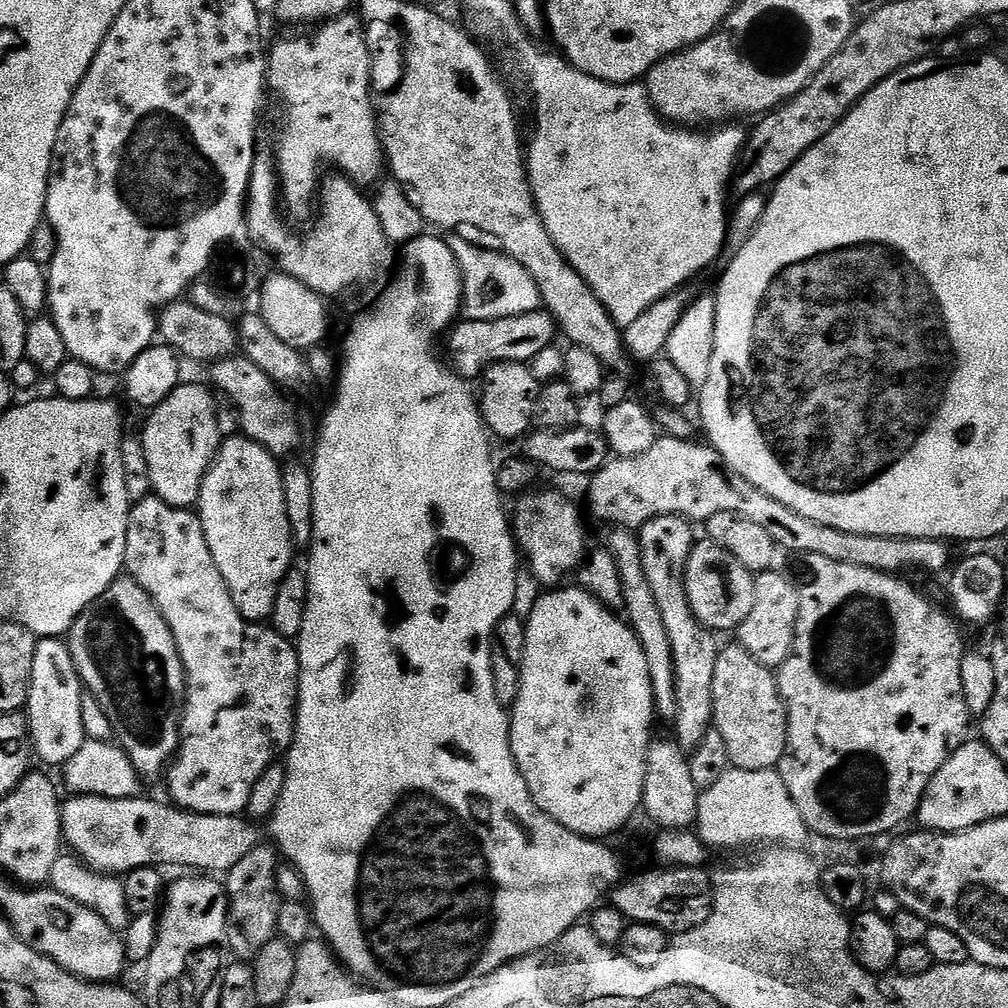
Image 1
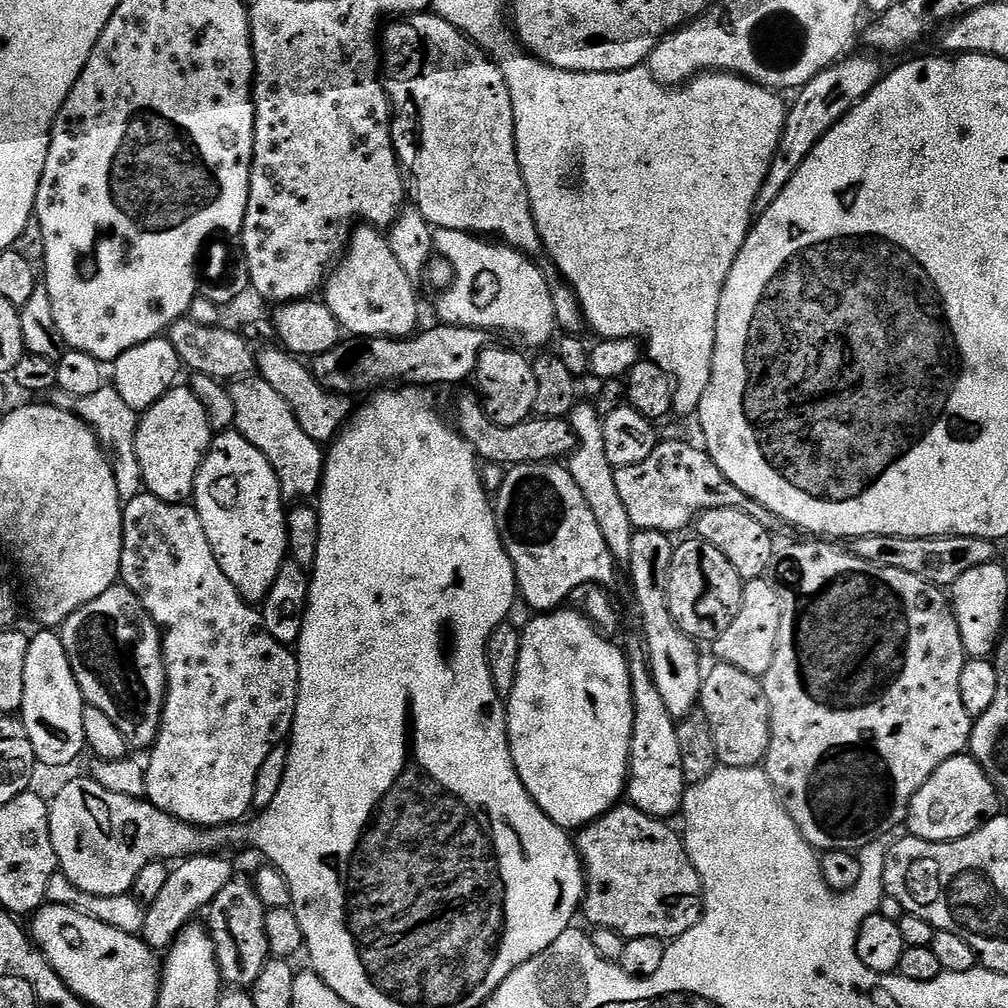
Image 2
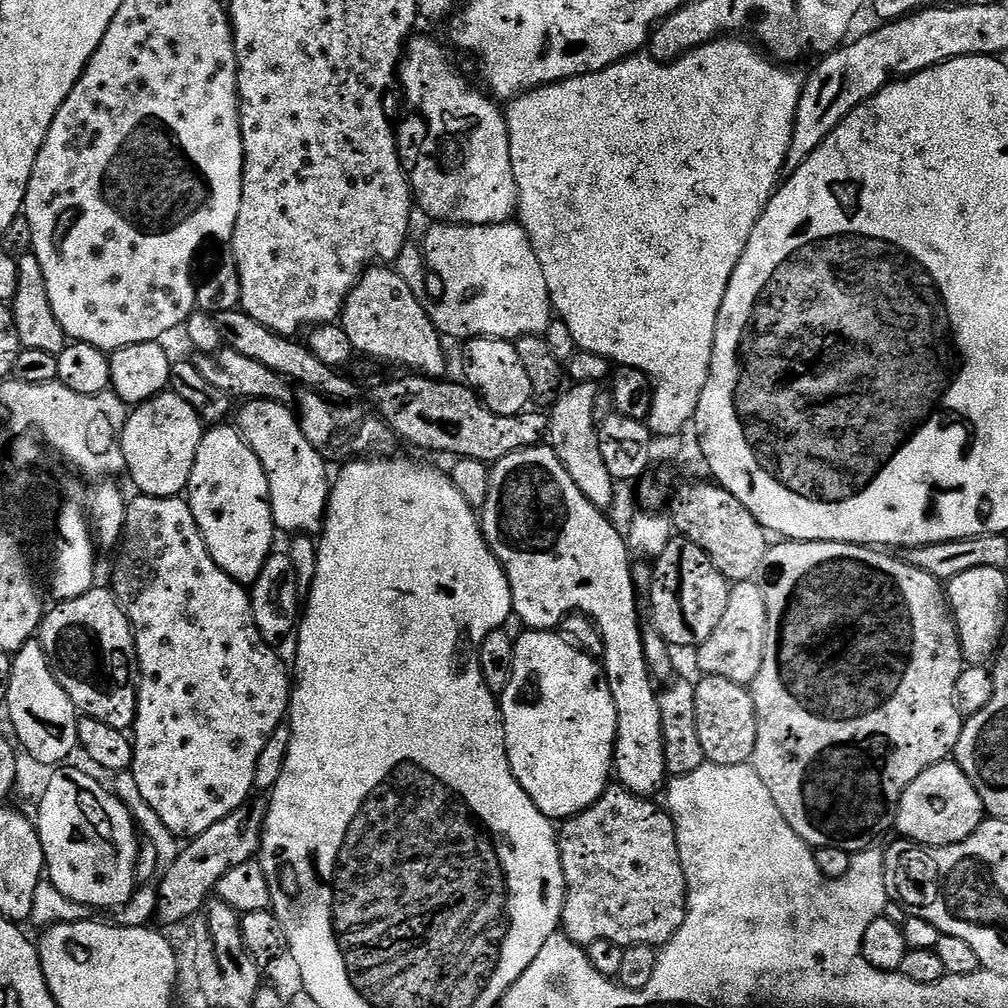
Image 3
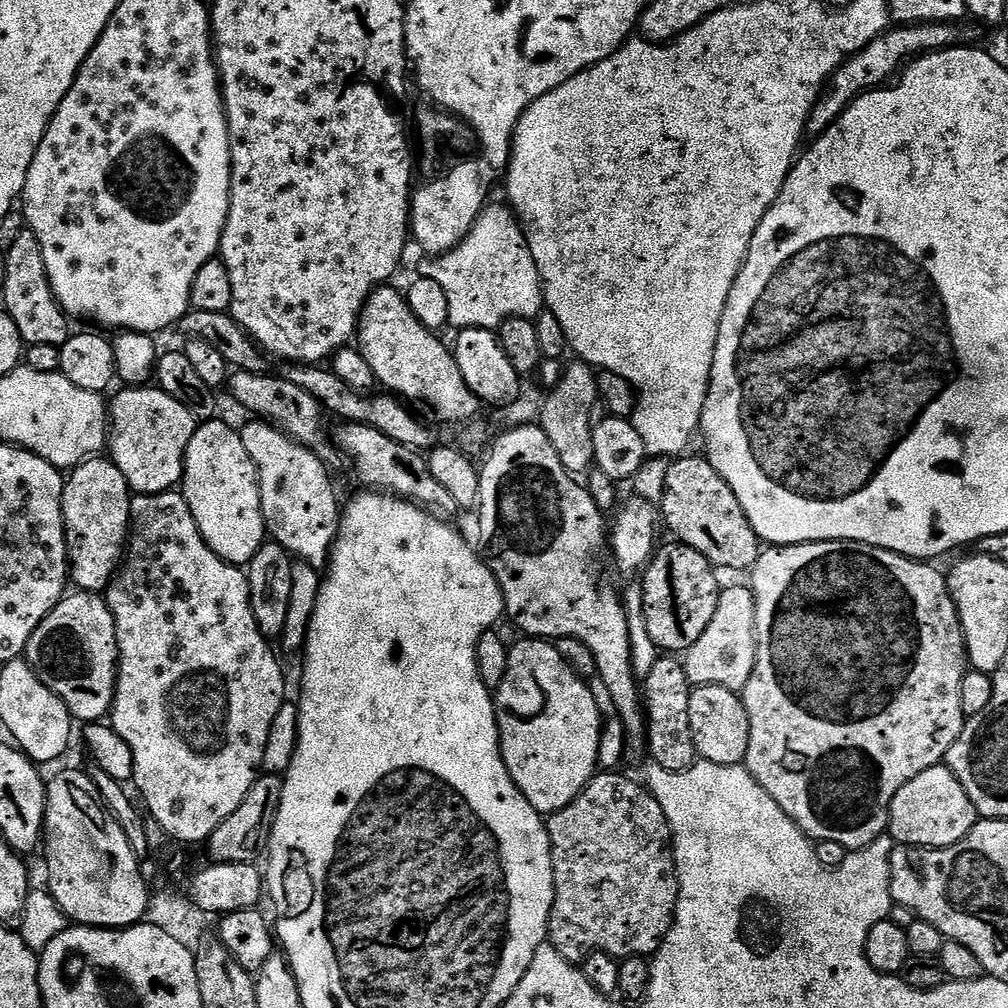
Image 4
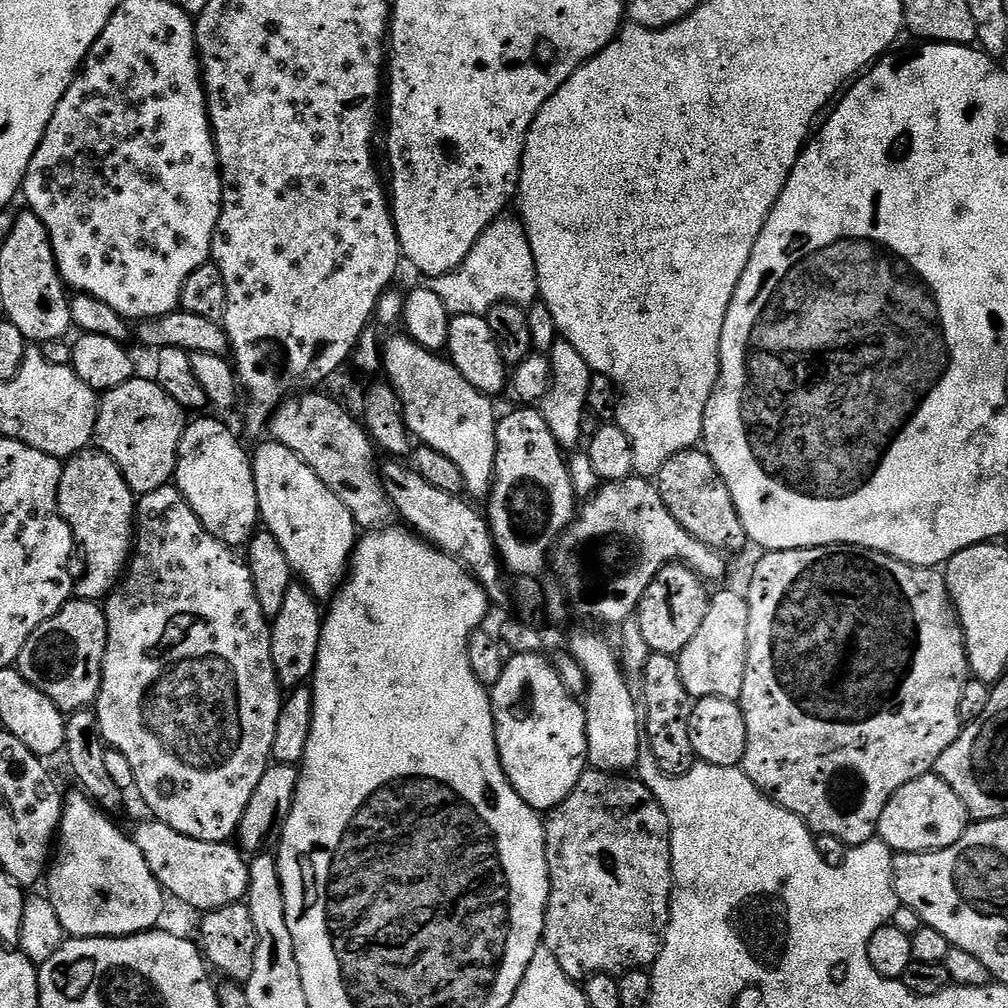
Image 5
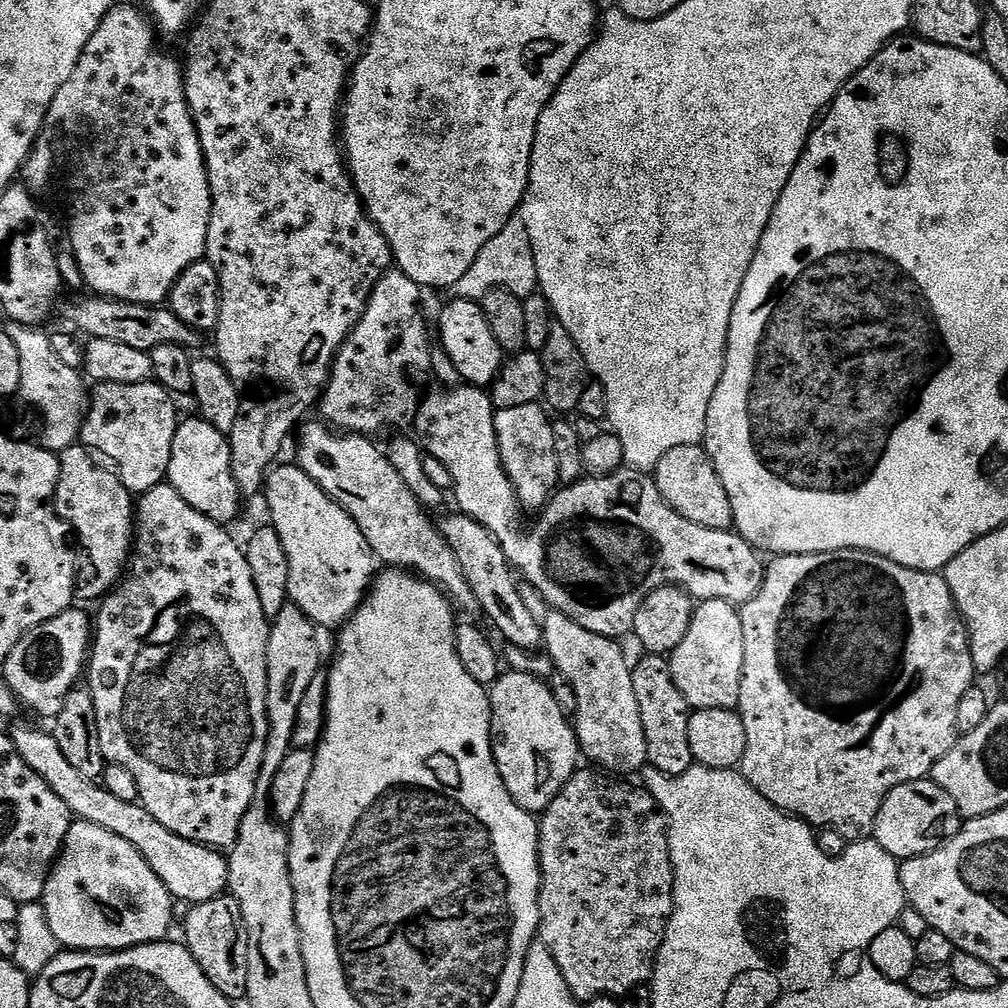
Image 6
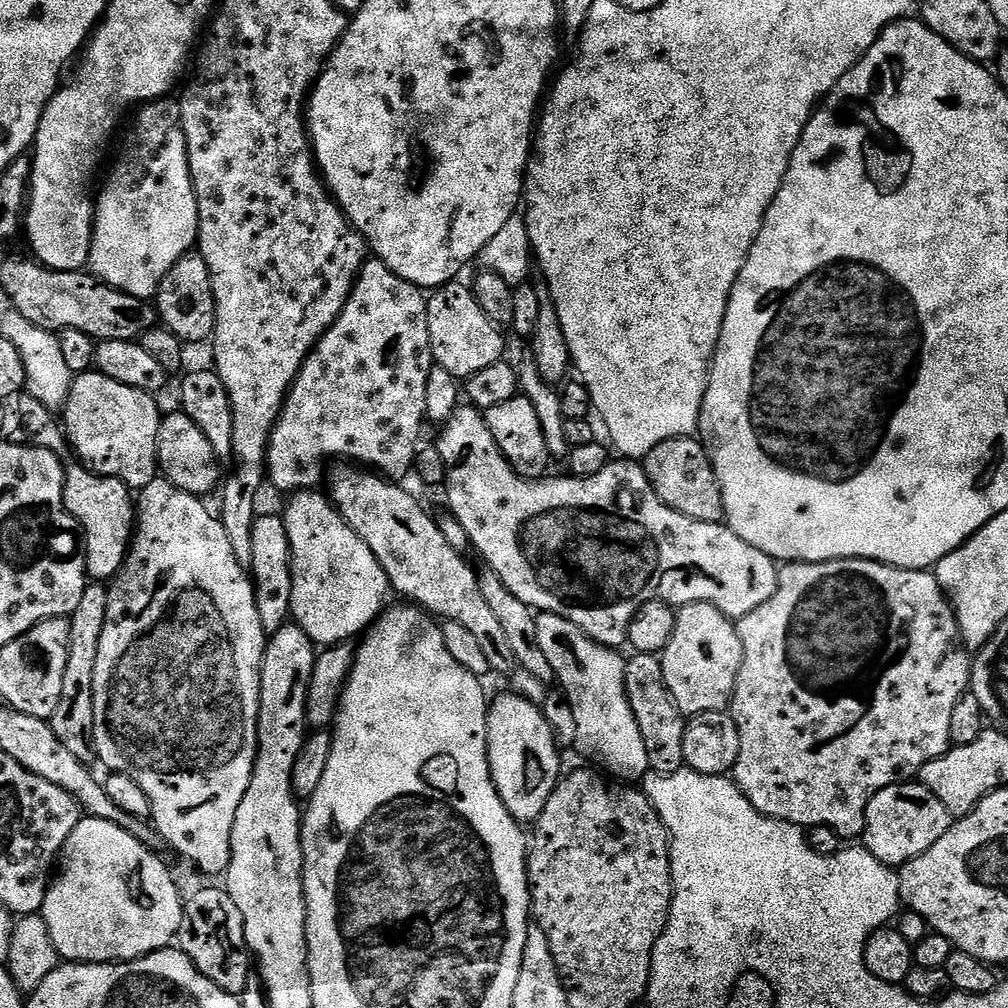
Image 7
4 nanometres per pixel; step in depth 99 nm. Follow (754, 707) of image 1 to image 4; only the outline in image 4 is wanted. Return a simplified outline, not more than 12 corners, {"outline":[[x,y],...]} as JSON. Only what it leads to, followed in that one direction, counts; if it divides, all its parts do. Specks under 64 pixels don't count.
{"outline":[[722,686],[692,689],[700,760],[743,765],[750,718]]}

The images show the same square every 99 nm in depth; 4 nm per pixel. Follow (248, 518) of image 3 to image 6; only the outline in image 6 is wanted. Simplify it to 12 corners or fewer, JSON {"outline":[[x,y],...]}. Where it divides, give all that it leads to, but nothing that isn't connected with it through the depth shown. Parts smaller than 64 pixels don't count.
{"outline":[[181,419],[166,480],[228,526],[239,514],[229,437]]}

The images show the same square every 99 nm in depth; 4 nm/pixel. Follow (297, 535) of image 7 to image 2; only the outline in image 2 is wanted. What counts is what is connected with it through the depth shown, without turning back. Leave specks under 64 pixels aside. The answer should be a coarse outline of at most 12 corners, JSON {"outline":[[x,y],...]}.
{"outline":[[266,381],[231,385],[235,431],[308,502],[325,449]]}

